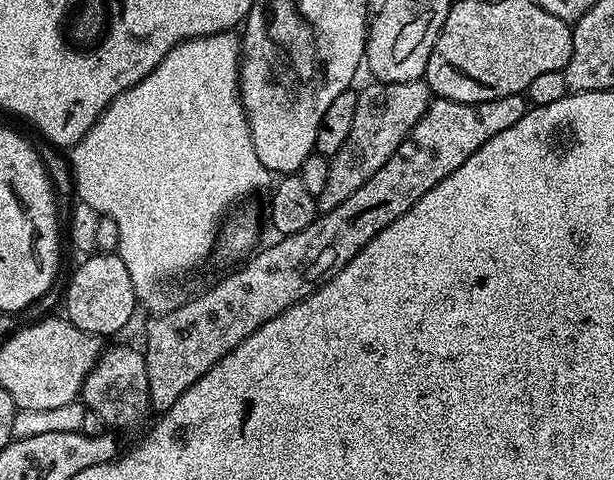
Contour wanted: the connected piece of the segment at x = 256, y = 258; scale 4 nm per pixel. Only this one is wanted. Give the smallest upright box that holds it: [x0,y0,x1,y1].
[143,94,530,412]

